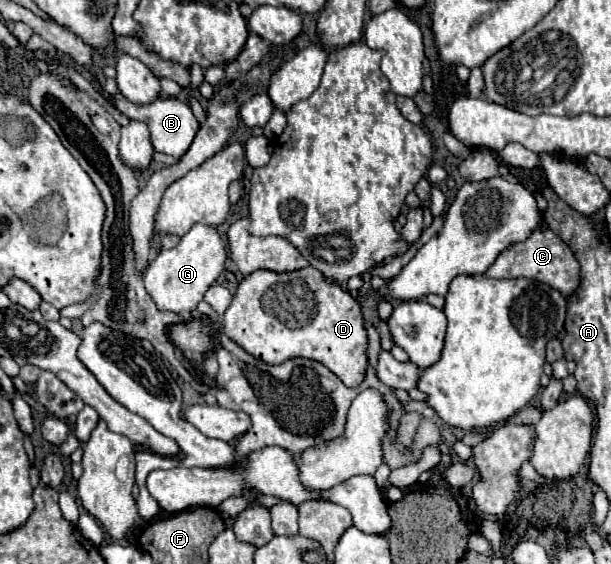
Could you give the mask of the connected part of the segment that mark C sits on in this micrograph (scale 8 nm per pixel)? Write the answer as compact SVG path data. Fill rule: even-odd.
M536 229L526 241L510 245L506 251L502 251L498 255L498 259L494 261L494 265L484 275L496 277L496 279L528 277L528 279L536 279L540 283L548 283L550 287L558 289L562 295L568 295L578 287L578 269L580 269L580 265L574 259L574 253L558 235L554 235L550 229Z

